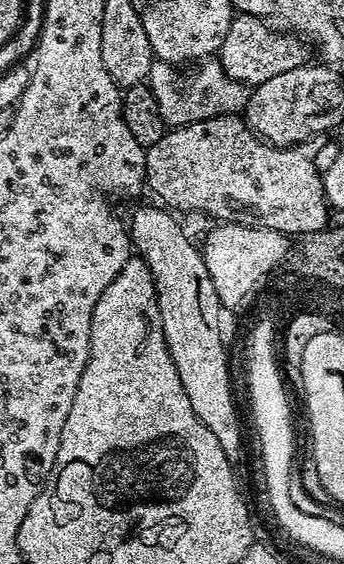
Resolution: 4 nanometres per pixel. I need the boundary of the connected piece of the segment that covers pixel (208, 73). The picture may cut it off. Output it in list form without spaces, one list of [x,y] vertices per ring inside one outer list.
[[[159,60],[150,68],[146,83],[157,100],[160,116],[168,128],[188,125],[208,117],[237,115],[246,107],[250,93],[247,85],[228,78],[218,61],[206,60],[195,68],[197,68],[195,72],[184,78],[179,69]]]

